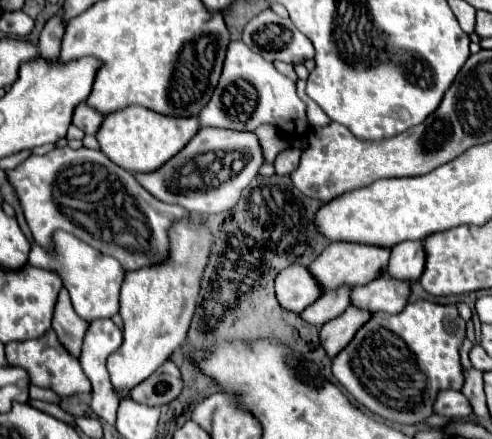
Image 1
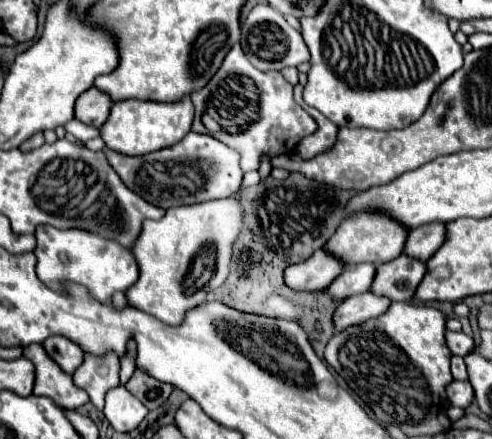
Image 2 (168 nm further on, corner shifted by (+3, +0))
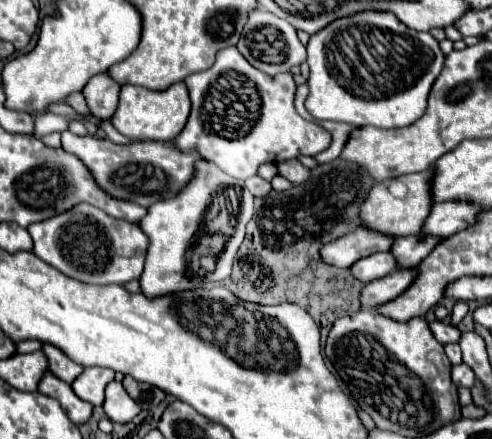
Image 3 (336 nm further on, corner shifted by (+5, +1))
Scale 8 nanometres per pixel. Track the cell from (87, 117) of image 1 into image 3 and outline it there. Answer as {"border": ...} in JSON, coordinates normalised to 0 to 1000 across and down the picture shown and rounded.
{"border":[[[197,169],[169,200],[169,219],[173,219],[185,264],[193,264],[201,273],[222,273],[238,246],[242,191],[226,187],[226,178],[217,178],[217,169]]]}

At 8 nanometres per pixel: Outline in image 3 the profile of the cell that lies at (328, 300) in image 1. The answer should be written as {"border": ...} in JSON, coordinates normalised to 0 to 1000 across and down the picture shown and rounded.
{"border":[[[766,574],[766,579],[754,579],[746,588],[734,588],[709,615],[713,615],[717,633],[746,647],[746,642],[758,642],[766,633],[778,633],[783,624],[803,620],[807,606],[803,606],[803,592],[795,588],[795,574]]]}

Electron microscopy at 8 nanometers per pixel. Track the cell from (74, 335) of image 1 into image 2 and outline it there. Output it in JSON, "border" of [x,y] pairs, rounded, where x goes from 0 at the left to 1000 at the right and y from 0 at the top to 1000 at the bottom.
{"border":[[[108,763],[108,768],[91,772],[87,790],[91,790],[96,809],[108,822],[116,822],[116,831],[132,850],[140,850],[140,854],[148,854],[148,845],[169,827],[169,800],[165,800],[165,790],[152,786],[148,777],[140,777],[140,772],[128,772],[124,763]]]}

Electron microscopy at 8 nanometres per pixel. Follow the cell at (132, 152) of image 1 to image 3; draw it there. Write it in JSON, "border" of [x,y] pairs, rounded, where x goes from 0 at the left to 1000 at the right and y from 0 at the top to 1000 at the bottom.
{"border":[[[372,187],[343,196],[331,210],[307,210],[283,196],[250,196],[242,214],[242,241],[226,269],[226,282],[266,319],[348,319],[376,292],[384,246],[388,232]]]}

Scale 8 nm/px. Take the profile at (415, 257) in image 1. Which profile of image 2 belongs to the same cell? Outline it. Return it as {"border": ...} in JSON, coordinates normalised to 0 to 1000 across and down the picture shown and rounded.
{"border":[[[872,508],[864,517],[843,517],[831,526],[827,554],[823,554],[823,576],[831,585],[868,595],[888,563],[904,549],[904,508]]]}

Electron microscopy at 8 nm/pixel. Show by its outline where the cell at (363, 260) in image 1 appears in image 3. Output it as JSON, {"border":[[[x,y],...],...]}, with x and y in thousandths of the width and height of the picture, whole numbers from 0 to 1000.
{"border":[[[864,387],[860,396],[823,396],[762,419],[730,474],[730,510],[738,519],[762,524],[795,542],[852,533],[852,515],[860,515],[860,497],[872,487],[880,465],[872,437],[872,410],[876,410],[876,387]]]}

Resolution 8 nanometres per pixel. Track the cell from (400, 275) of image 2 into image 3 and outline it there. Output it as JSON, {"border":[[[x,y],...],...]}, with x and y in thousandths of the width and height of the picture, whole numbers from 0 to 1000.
{"border":[[[807,542],[795,560],[795,579],[811,606],[811,615],[835,615],[856,601],[860,588],[876,579],[884,565],[884,542]]]}

